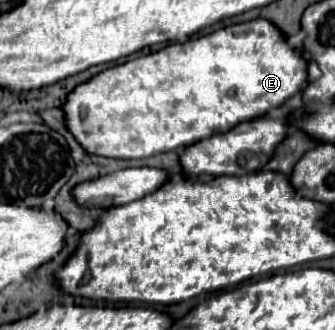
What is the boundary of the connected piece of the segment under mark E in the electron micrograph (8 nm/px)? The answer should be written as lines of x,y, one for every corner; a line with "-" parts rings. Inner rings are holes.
254,19
186,43
172,43
156,53
104,69
68,95
64,105
66,125
88,153
116,159
142,159
192,145
214,133
226,133
226,129
242,121
250,121
284,105
286,99
300,93
306,83
308,61
302,51
290,47
286,35
272,21

